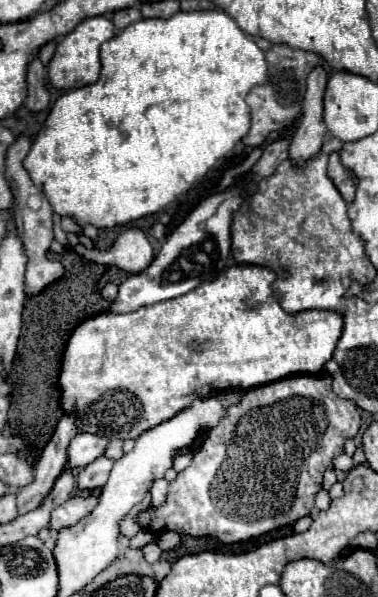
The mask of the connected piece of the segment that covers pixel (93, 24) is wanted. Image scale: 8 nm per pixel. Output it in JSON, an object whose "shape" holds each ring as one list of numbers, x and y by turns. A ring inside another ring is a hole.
{"shape":[[95,16,85,18,73,32,63,36,63,40,57,44,55,56,49,64,49,82,59,90,71,90,77,86,87,86,97,82,101,64,99,64,99,46,115,36,115,26,109,16]]}

